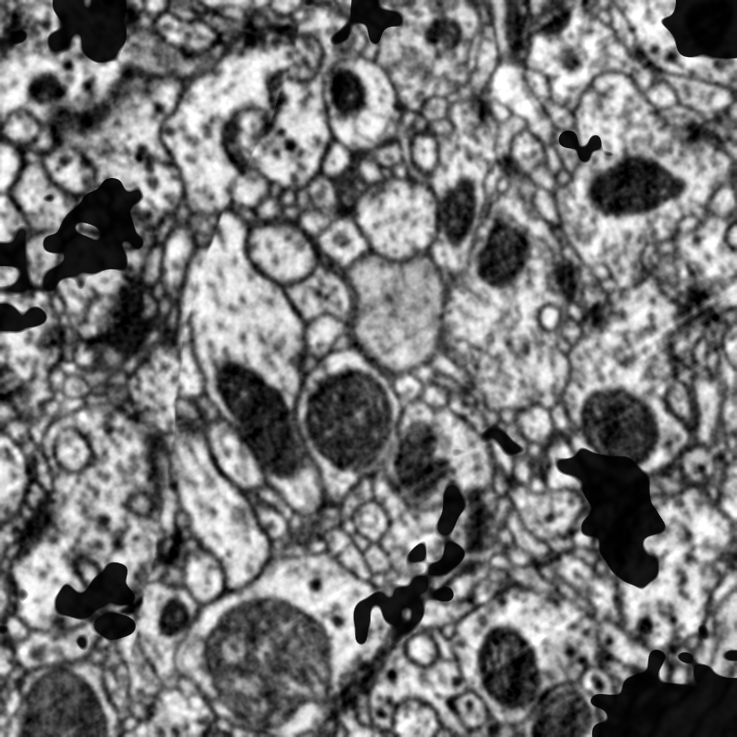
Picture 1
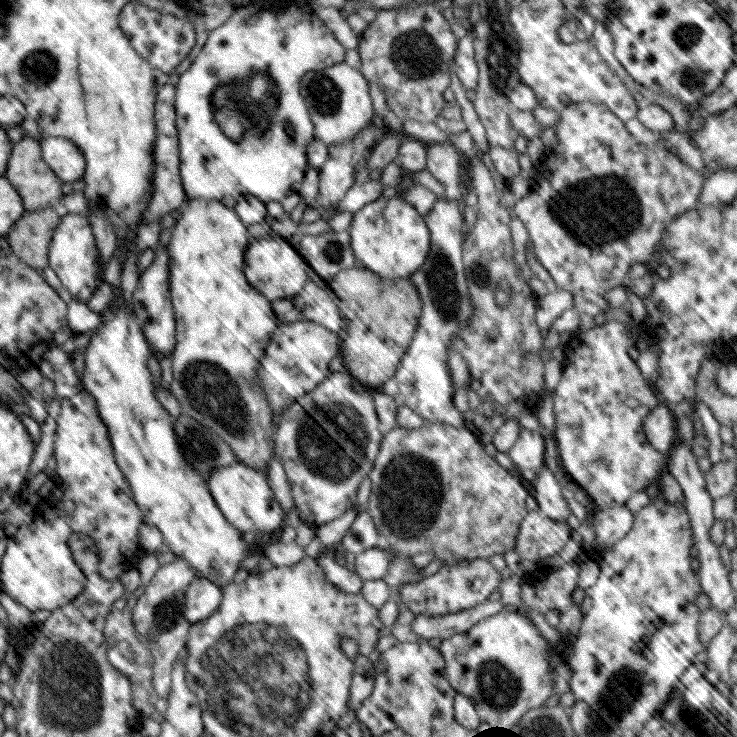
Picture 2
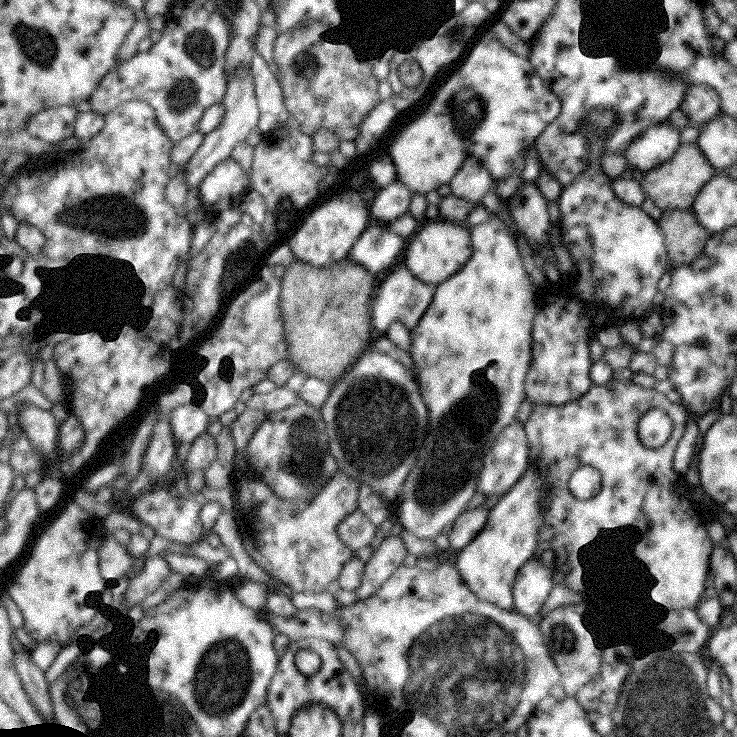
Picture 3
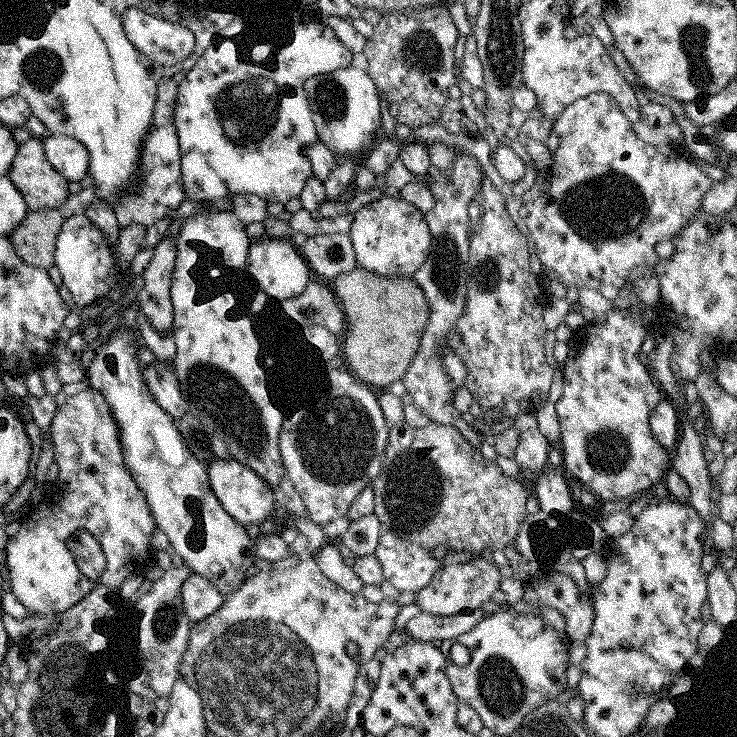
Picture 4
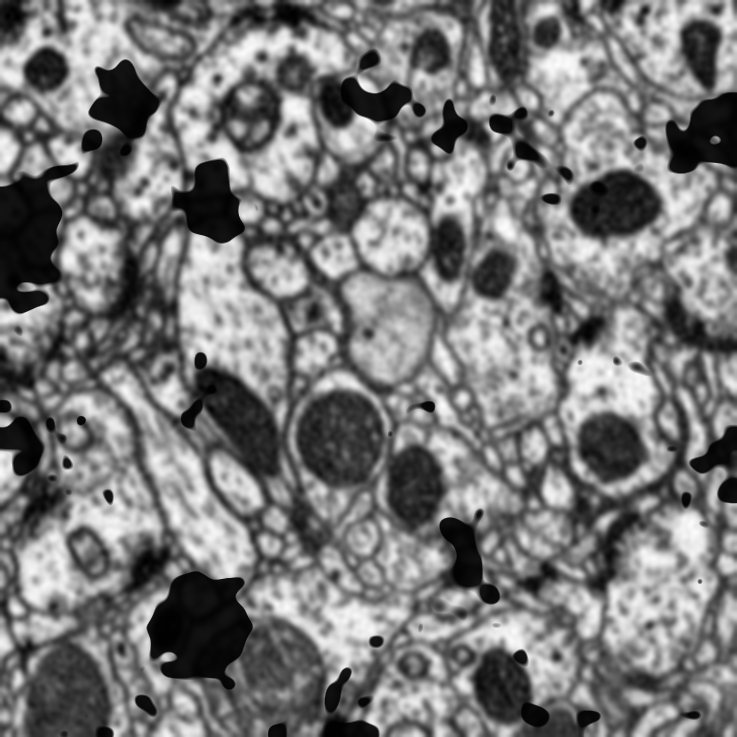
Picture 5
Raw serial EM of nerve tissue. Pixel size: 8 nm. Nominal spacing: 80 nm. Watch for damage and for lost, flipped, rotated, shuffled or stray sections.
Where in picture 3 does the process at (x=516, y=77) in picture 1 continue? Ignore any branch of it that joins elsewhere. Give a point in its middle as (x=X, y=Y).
(x=241, y=114)

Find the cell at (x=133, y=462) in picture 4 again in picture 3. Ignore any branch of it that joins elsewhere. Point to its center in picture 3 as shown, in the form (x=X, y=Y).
(x=507, y=540)

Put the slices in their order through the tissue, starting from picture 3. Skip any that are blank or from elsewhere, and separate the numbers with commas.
3, 1, 5, 4, 2

